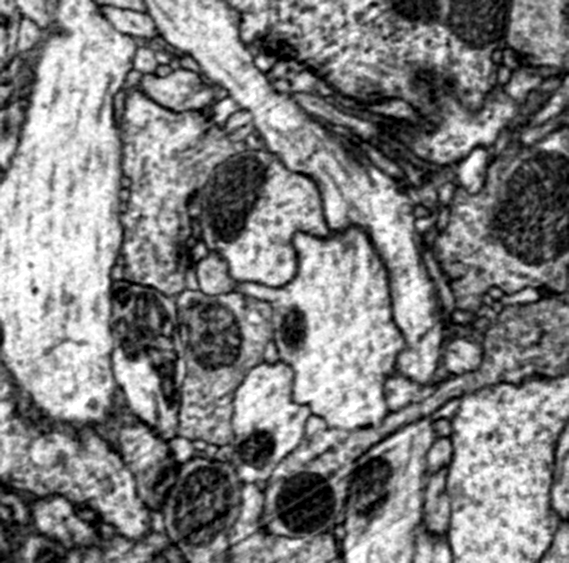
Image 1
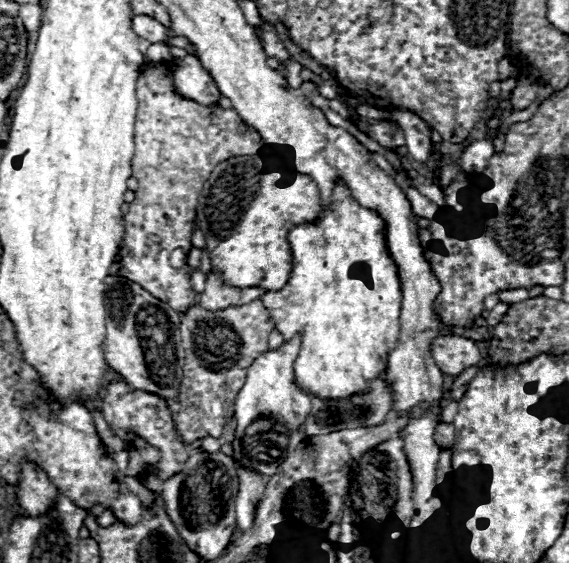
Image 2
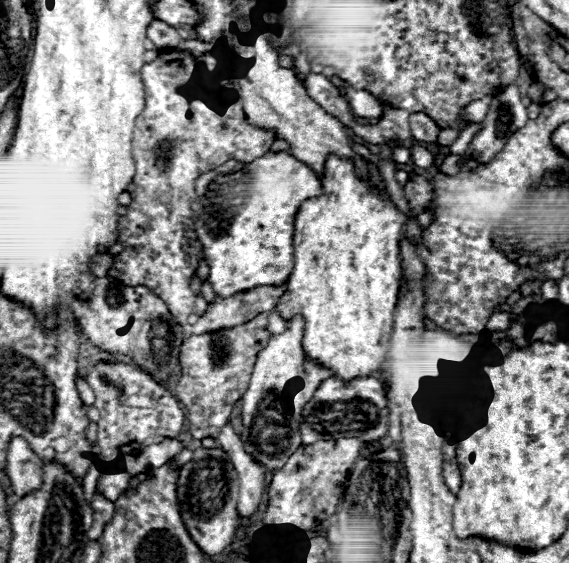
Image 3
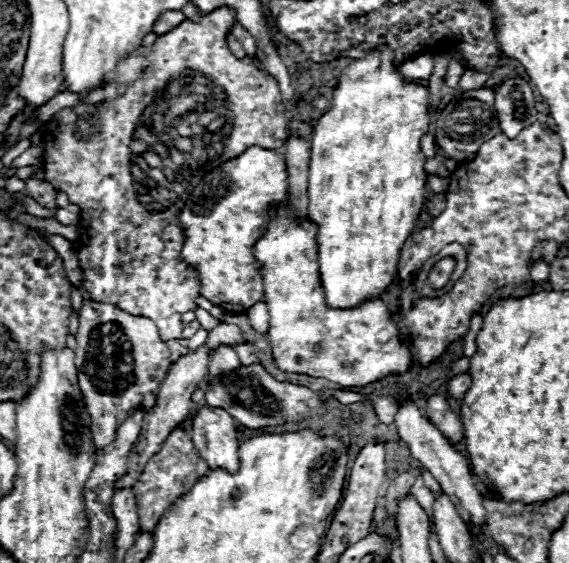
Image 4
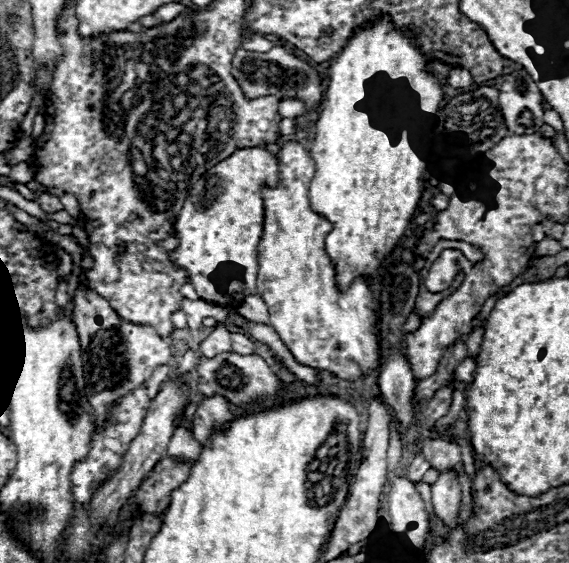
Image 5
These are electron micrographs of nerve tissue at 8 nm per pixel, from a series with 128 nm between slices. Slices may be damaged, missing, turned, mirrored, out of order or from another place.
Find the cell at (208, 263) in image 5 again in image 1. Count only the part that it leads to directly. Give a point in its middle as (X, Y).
(254, 205)

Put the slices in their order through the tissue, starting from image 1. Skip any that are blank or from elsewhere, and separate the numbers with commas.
1, 2, 3, 4, 5

